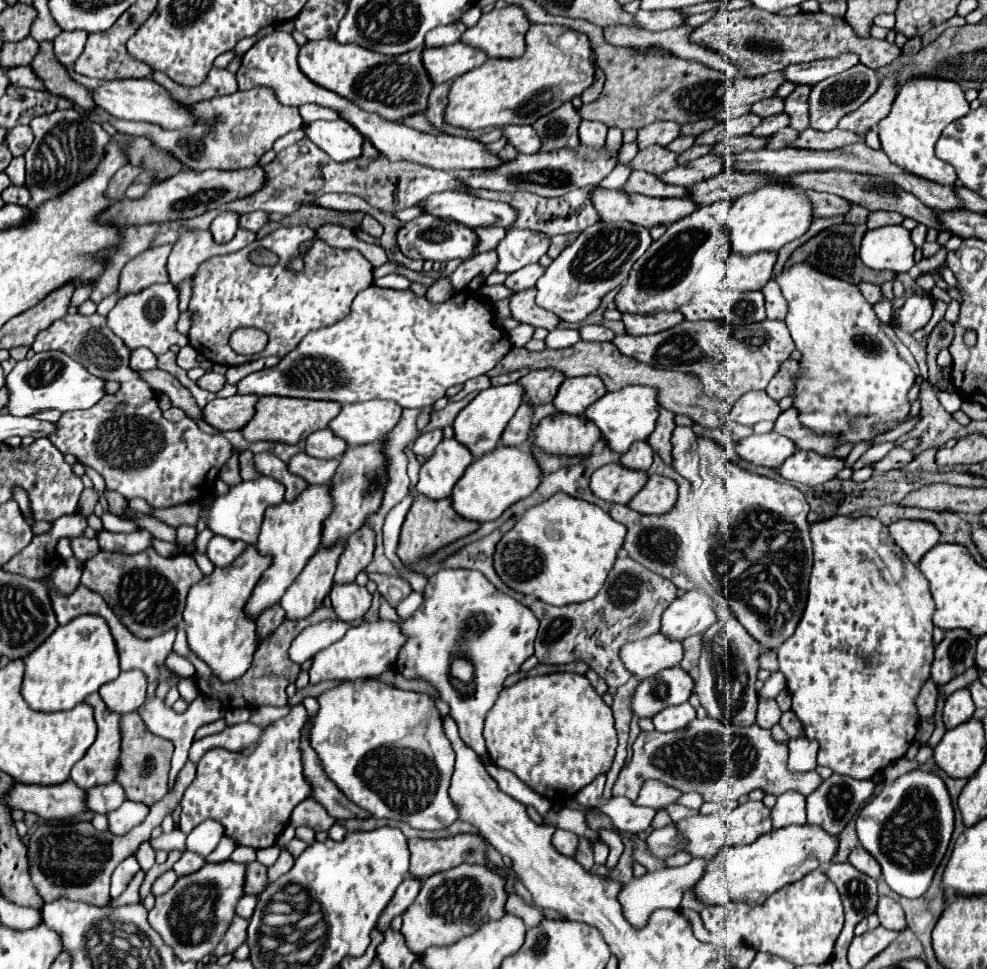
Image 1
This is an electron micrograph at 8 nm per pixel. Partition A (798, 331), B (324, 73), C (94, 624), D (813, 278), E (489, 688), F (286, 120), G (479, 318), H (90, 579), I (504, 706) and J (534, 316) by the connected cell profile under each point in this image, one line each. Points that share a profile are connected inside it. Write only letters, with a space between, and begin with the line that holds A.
A D
B
C
E
F
G
H
I
J

